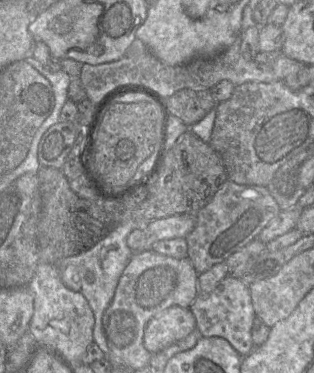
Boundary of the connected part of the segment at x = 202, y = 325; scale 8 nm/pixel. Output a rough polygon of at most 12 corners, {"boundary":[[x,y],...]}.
{"boundary":[[227,275],[189,306],[204,337],[255,345],[249,288]]}

